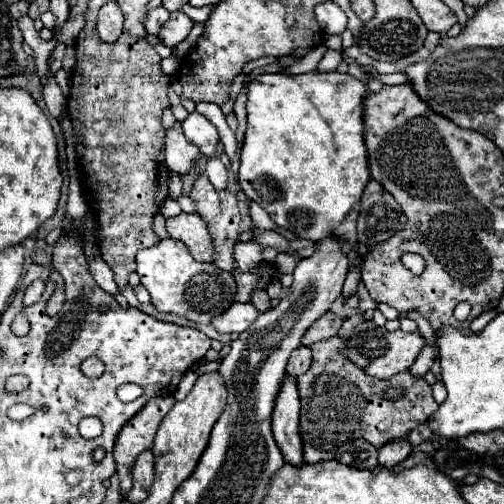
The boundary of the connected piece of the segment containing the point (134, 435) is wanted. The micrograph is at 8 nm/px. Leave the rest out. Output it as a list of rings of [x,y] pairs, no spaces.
[[[153,397],[153,401],[149,401],[149,405],[145,405],[141,413],[137,413],[137,417],[133,417],[133,421],[129,421],[125,429],[121,429],[115,445],[115,463],[121,481],[121,501],[127,499],[127,493],[131,491],[131,471],[137,455],[151,449],[153,437],[173,403],[175,397]]]

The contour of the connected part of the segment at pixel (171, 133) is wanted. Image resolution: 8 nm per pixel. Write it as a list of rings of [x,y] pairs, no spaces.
[[[179,121],[171,129],[167,129],[165,135],[167,135],[165,137],[165,163],[167,163],[167,167],[179,175],[187,173],[193,167],[195,159],[199,157],[199,149],[191,141],[187,141]]]

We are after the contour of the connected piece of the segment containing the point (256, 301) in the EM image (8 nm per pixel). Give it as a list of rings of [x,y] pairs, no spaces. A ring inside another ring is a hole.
[[[257,291],[257,293],[253,293],[251,303],[257,307],[259,313],[265,313],[265,311],[273,309],[273,303],[271,303],[271,299],[269,299],[269,295],[267,295],[265,291]]]

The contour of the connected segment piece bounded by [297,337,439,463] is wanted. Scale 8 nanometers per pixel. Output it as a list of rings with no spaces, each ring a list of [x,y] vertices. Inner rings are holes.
[[[331,337],[311,345],[313,365],[297,379],[301,397],[299,433],[303,441],[303,461],[317,463],[323,459],[339,459],[345,449],[357,439],[365,437],[373,447],[385,445],[385,441],[407,437],[411,429],[425,423],[431,413],[437,411],[437,403],[431,395],[431,387],[425,379],[415,379],[409,371],[403,371],[389,381],[373,379],[349,361],[345,339]],[[387,387],[403,387],[407,393],[399,401],[385,401],[381,393]]]

